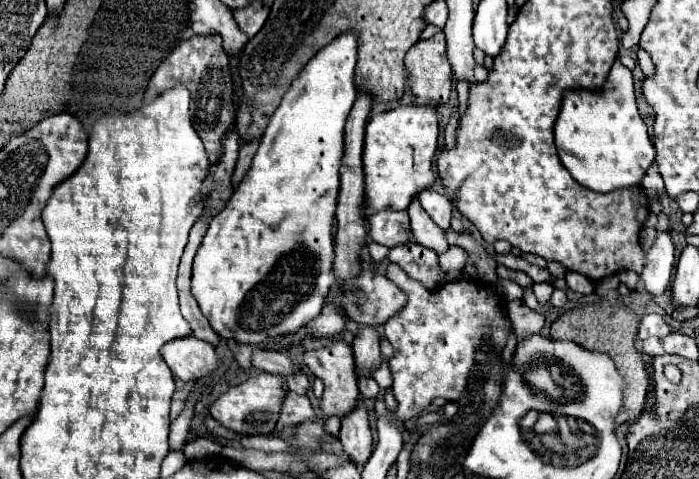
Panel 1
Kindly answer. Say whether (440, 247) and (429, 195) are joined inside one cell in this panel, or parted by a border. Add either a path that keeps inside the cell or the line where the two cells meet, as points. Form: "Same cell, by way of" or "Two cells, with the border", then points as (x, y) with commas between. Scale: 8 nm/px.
Two cells, with the border (417, 198), (418, 204), (421, 204), (421, 207), (427, 212), (427, 215), (437, 225), (439, 225), (441, 229), (444, 229), (447, 232)

